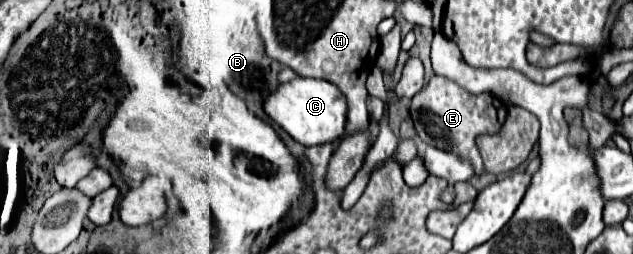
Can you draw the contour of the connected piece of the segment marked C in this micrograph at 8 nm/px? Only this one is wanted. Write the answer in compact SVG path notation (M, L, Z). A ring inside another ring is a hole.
M297 77L289 83L279 85L277 91L265 99L263 107L275 123L279 123L295 141L301 141L307 147L341 139L345 133L349 111L347 97L341 93L341 89L337 89L337 85L325 79L311 77Z

